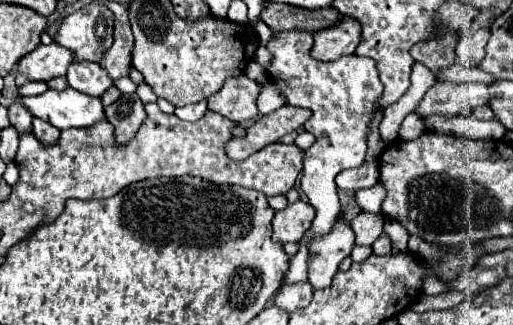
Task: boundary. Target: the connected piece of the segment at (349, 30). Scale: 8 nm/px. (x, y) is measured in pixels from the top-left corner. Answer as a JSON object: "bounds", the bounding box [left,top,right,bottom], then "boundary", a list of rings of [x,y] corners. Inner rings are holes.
{"bounds":[313,16,361,60],"boundary":[[[341,16],[337,24],[315,32],[313,54],[319,60],[335,60],[343,54],[355,52],[359,44],[361,44],[361,24],[355,18]]]}

